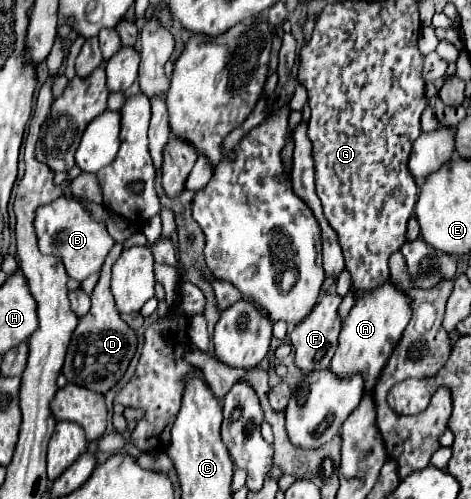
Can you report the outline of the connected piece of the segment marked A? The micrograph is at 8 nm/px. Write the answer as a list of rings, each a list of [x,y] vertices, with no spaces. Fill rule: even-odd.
[[[388,281],[386,285],[382,285],[380,289],[376,289],[372,293],[358,295],[350,315],[342,323],[338,349],[332,357],[330,371],[340,379],[350,379],[354,375],[362,375],[364,391],[368,395],[372,395],[372,389],[384,369],[384,363],[388,361],[388,357],[392,353],[392,347],[396,347],[396,343],[400,341],[400,337],[412,317],[412,309],[408,303],[410,303],[410,297],[404,295],[400,289],[396,289],[392,285],[392,281]]]

